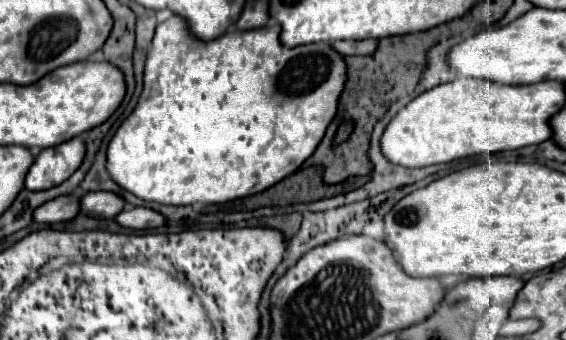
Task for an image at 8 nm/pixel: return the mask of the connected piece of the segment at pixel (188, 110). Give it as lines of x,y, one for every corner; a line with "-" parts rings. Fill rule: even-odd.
171,16
169,20
161,22
155,28
153,42
149,46
147,58
145,58
145,70
143,70
143,92
139,96
139,102
135,110
123,120
123,124
117,128
115,136
111,138
107,146
107,168
109,176
125,188
127,192
135,194
137,198
145,202
159,202
159,204
169,204
169,206
189,206
195,202
201,204
225,204
237,198
245,198
257,192
263,192
271,188
273,184
281,182
283,178
291,176
293,172
299,170
299,166
315,152
319,146
329,122
333,120
337,112
337,100
345,84
345,62
343,56
337,54
329,44
319,42
319,44
305,44
305,46
295,46
295,48
285,48
279,42
279,26
263,26
257,30
245,30
245,32
229,32
223,34
211,42
201,42
193,38
187,30
185,20
179,16

